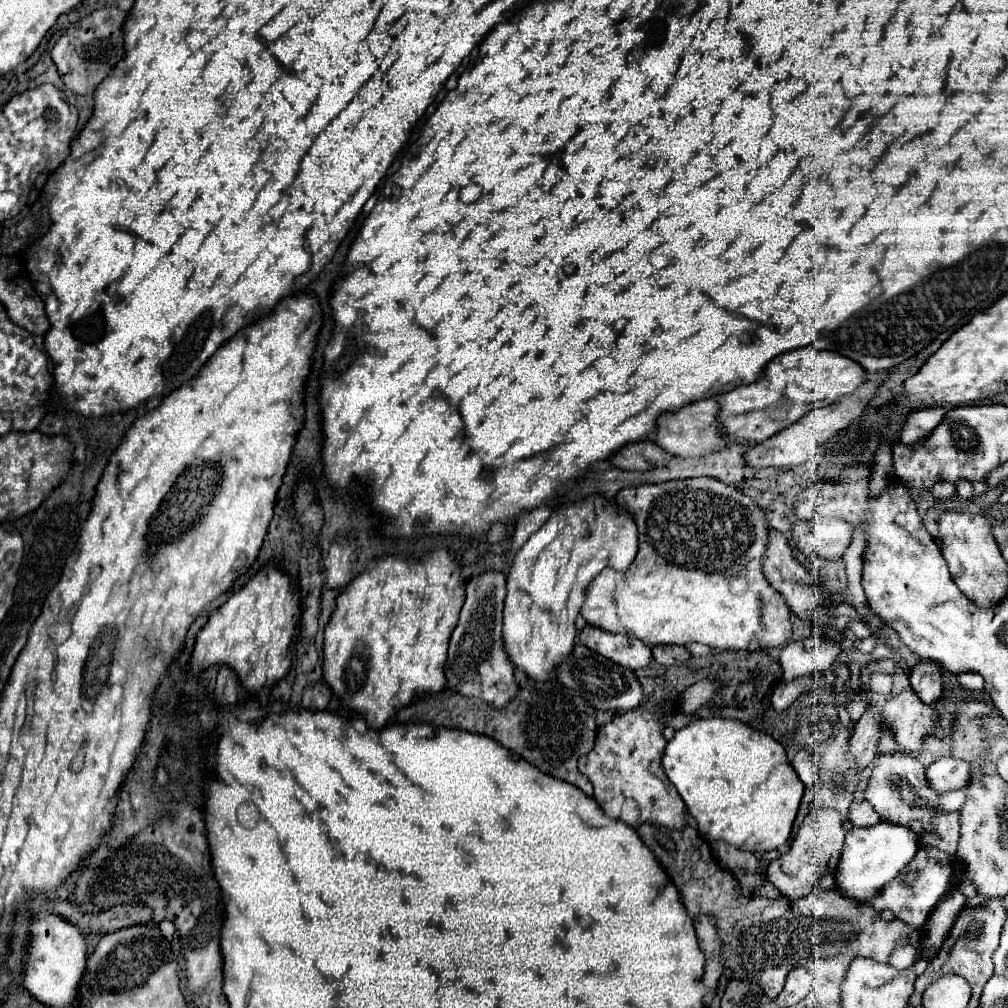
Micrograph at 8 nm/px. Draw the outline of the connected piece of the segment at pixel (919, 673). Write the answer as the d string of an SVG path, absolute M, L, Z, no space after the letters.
M921 662L911 668L911 688L925 704L935 704L943 694L943 674L937 662Z

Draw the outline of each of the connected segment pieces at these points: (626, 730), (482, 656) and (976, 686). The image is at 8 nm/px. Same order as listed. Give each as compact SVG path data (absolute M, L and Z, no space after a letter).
M639 706L633 712L613 718L598 728L595 746L579 758L579 770L595 788L595 802L607 816L637 828L641 822L651 822L667 830L685 826L685 804L675 786L665 778L661 756L667 740L663 738L663 718L667 712L657 706Z
M485 572L473 576L467 584L467 598L459 616L459 624L451 634L449 656L445 664L447 686L465 694L485 700L493 708L503 708L517 696L519 686L515 682L515 668L503 650L503 600L505 600L505 574Z
M963 672L957 676L959 684L963 684L967 690L983 690L983 678L977 672Z

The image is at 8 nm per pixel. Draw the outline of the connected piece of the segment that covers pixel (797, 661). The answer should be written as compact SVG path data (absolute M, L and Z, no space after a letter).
M813 634L807 640L789 642L779 656L779 662L783 666L783 680L789 682L799 676L823 672L825 668L831 668L839 652L841 646L835 640L819 634Z

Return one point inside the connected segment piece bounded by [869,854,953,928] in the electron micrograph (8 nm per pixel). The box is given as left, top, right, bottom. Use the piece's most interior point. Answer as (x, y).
(912, 894)

